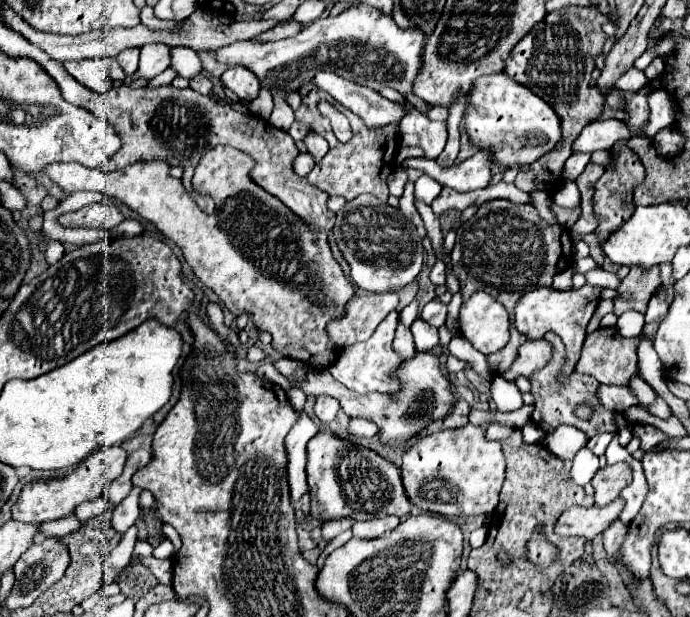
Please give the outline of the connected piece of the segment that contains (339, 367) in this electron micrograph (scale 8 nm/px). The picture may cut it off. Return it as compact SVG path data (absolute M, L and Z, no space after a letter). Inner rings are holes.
M393 311L391 315L387 315L387 319L383 319L383 323L377 327L377 331L367 341L355 343L355 345L347 347L347 351L341 351L337 357L337 365L331 369L331 375L359 395L371 392L394 393L398 391L401 385L395 377L395 367L403 359L391 349L391 341L393 341L397 323L399 323L399 313Z

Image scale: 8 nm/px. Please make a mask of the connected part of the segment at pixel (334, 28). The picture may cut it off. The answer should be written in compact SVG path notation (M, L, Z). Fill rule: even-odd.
M353 5L351 9L343 11L337 17L321 17L317 21L313 21L311 25L307 25L301 33L297 33L295 37L289 39L281 39L275 43L259 43L259 41L239 41L239 43L231 43L227 47L217 49L217 59L225 65L243 65L247 69L251 69L257 79L261 79L261 83L265 83L271 93L273 93L273 101L275 101L275 111L271 113L271 125L279 127L279 129L289 129L287 125L293 123L293 111L287 105L287 95L291 91L297 91L303 83L307 83L307 79L313 79L315 73L319 71L337 71L337 75L351 79L359 85L367 85L375 91L381 91L385 87L393 87L397 89L407 101L411 101L413 97L413 81L417 77L419 71L419 53L423 49L425 37L419 29L399 29L395 25L393 19L385 17L379 9L369 7L369 5Z

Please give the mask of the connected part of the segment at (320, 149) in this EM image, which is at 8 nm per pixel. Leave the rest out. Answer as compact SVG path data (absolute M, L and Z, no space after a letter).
M309 133L305 139L303 139L303 143L305 143L305 147L307 147L307 151L315 157L315 161L319 161L325 153L327 153L327 141L319 135L319 133Z

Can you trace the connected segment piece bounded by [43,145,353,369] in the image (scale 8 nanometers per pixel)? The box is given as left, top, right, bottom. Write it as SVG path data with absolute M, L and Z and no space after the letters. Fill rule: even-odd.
M217 145L217 161L215 147L199 159L193 175L193 191L213 197L217 208L213 215L205 215L195 205L191 195L185 193L181 179L169 175L171 167L165 161L135 161L133 165L127 165L121 171L113 173L87 169L79 163L51 163L43 169L43 173L69 195L77 191L99 191L139 213L139 217L153 223L167 239L175 241L183 249L193 273L201 279L203 285L219 295L221 303L225 303L233 315L247 311L253 319L255 329L271 333L271 345L275 351L285 357L301 359L313 365L313 369L323 369L337 357L331 343L327 343L325 325L331 315L335 315L335 311L339 311L339 307L343 307L343 303L353 295L351 283L345 279L341 265L331 255L327 235L311 233L309 227L305 223L299 223L299 219L295 219L295 215L291 215L291 211L279 199L261 189L249 175L253 167L255 161L251 155L229 145Z

